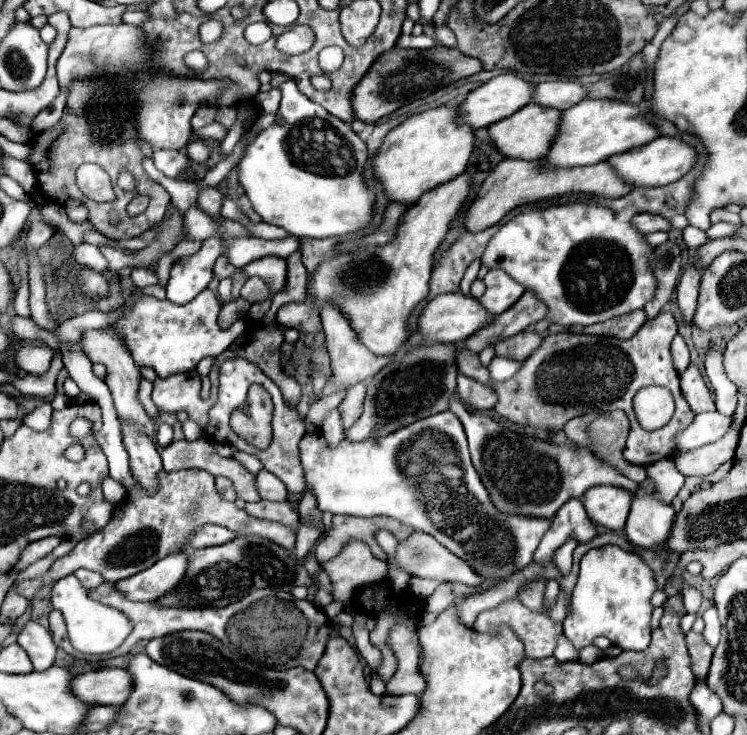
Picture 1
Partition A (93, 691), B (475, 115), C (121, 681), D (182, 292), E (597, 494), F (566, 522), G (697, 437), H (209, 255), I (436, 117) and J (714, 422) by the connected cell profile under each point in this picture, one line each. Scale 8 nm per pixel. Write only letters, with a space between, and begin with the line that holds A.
A C
B
D H
E
F
G J
I

